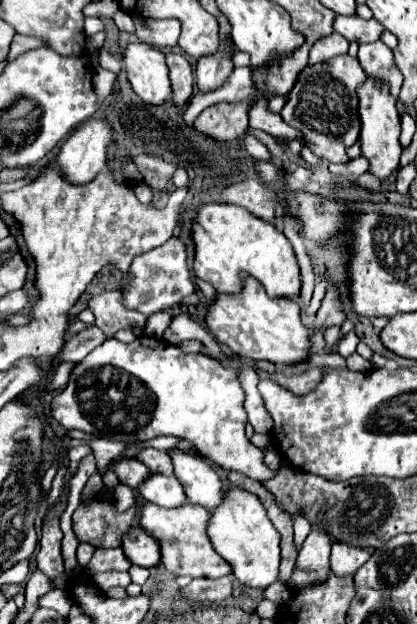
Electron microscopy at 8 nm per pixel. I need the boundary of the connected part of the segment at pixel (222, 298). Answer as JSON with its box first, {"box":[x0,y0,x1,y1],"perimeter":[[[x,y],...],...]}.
{"box":[206,274,310,364],"perimeter":[[[240,274],[242,280],[242,290],[238,294],[216,294],[214,300],[210,300],[210,304],[206,306],[206,326],[208,330],[214,334],[214,338],[228,346],[234,354],[238,356],[246,356],[252,360],[270,360],[274,364],[296,364],[300,360],[304,360],[306,352],[308,352],[308,344],[310,344],[310,330],[302,326],[300,320],[300,306],[292,300],[292,298],[268,298],[264,286],[252,278],[250,274]]]}

